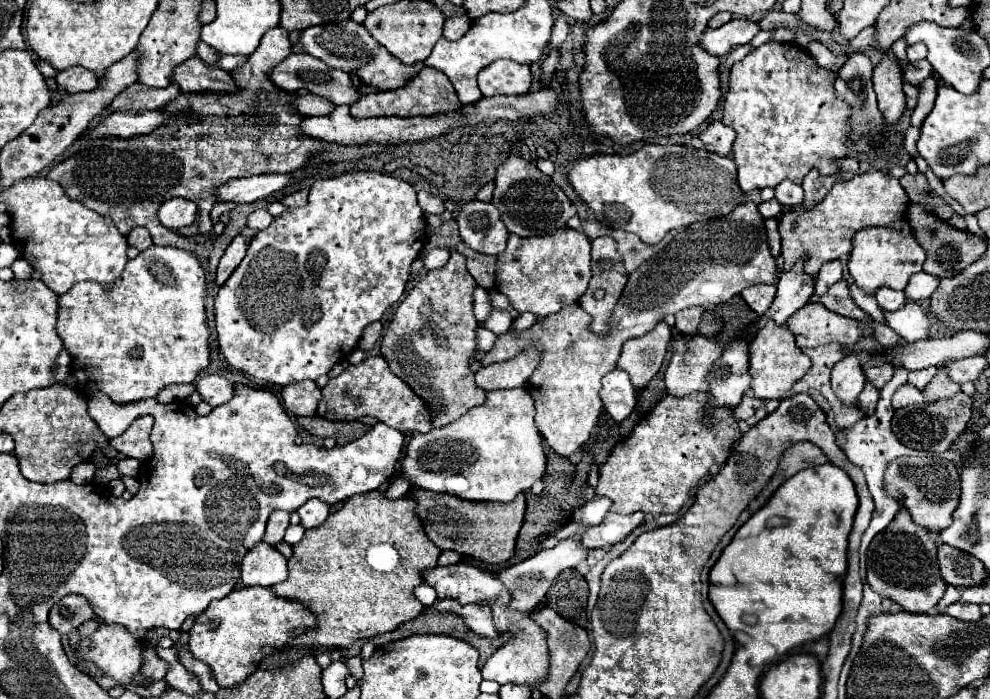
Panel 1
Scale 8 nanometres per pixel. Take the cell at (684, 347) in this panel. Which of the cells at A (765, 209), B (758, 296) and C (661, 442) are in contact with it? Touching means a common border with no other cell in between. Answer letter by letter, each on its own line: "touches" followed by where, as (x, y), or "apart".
A: apart
B: apart
C: touches (686, 394)

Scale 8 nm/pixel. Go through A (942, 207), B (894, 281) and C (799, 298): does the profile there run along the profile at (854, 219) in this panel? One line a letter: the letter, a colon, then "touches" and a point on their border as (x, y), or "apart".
A: touches (904, 191)
B: touches (871, 226)
C: touches (803, 268)

